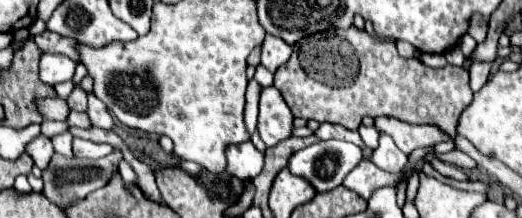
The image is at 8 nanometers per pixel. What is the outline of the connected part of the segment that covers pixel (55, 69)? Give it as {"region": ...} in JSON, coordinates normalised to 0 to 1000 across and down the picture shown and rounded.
{"region":[[[82,243],[79,298],[75,298],[75,344],[79,344],[79,372],[86,372],[90,390],[109,390],[113,372],[140,372],[144,280],[136,280],[125,252]]]}

